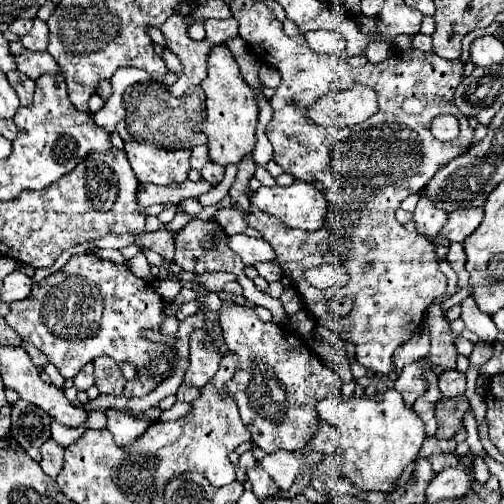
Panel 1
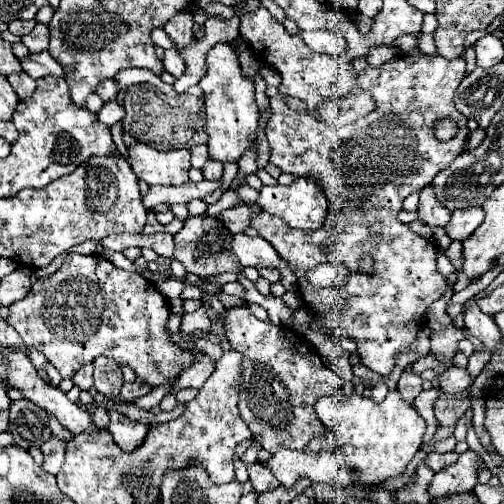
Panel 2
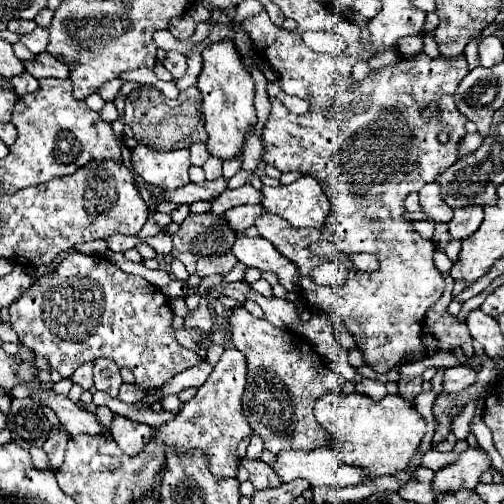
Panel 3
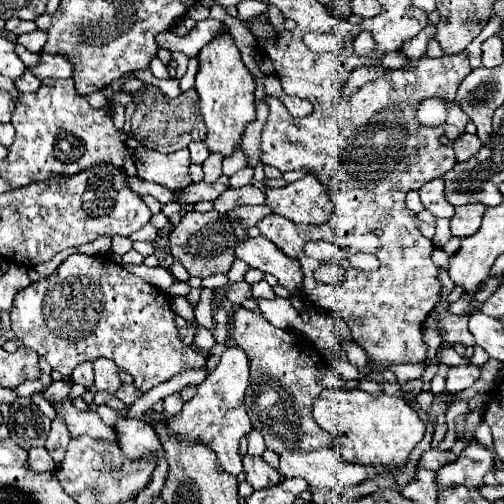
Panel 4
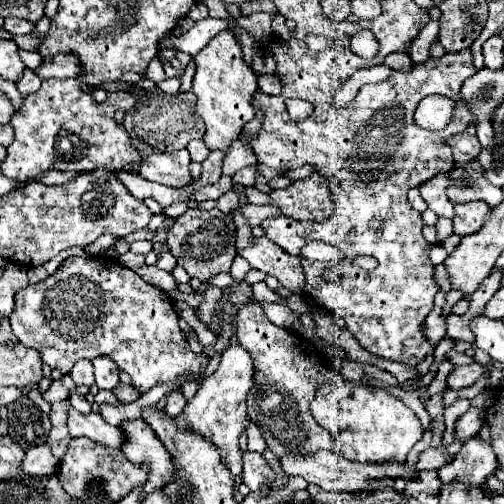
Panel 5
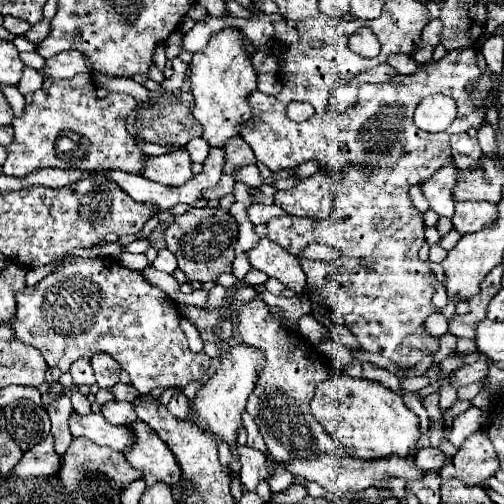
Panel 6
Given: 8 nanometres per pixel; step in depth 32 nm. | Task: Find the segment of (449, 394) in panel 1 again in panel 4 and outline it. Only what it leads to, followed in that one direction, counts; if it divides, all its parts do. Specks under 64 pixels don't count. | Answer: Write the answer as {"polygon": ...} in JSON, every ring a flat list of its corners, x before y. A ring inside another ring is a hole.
{"polygon":[[466,364,466,366,456,366,448,370,446,376,446,392,460,392,472,386,482,374,482,368,476,364]]}

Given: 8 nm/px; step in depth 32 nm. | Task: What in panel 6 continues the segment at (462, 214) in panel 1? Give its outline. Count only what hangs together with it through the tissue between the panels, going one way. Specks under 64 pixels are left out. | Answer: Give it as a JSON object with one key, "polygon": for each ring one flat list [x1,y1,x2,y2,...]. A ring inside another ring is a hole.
{"polygon":[[456,202,456,214,452,218,460,234,472,234,496,220,498,206,490,202]]}

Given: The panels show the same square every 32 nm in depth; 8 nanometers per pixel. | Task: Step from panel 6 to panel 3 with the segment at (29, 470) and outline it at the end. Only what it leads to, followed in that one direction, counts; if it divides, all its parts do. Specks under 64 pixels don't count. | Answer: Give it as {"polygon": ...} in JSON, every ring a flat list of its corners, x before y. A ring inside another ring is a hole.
{"polygon":[[32,448,30,450,30,456,32,456,32,464,40,470,48,470,48,454,42,450,42,448]]}

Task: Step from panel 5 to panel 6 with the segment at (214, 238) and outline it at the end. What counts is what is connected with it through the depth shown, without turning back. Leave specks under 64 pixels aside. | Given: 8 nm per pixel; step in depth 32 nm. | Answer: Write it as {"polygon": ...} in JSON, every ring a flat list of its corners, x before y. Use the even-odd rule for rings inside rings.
{"polygon":[[192,208,186,214,174,218,164,234,166,248,178,258,178,270,182,270,188,282,216,282,224,272,232,272,234,244,238,240,238,224,230,212,222,208]]}

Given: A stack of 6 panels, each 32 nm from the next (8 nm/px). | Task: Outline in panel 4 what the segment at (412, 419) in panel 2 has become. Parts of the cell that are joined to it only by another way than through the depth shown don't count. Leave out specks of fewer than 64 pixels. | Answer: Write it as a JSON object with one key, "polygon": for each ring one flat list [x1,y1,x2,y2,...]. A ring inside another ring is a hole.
{"polygon":[[324,388,312,404,312,414,318,426,340,440,336,444,344,460,388,470,404,466,408,454,426,432,418,414,402,398,390,396,386,392,374,396,360,388]]}

